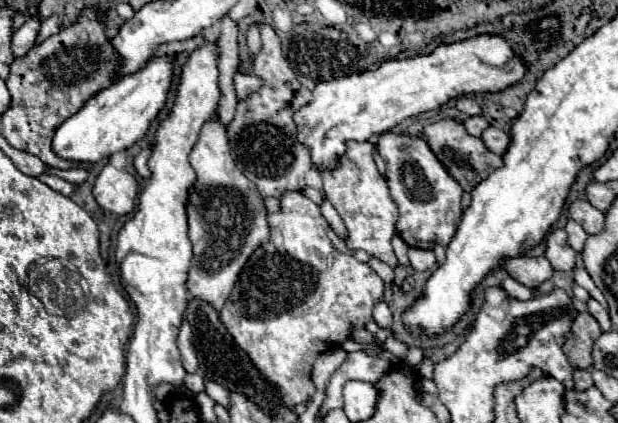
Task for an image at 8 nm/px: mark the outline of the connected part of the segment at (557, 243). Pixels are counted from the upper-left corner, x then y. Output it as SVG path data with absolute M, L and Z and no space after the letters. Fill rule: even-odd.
M555 229L547 235L545 257L555 271L571 271L575 267L575 255L577 253L567 245L567 233L563 229Z

